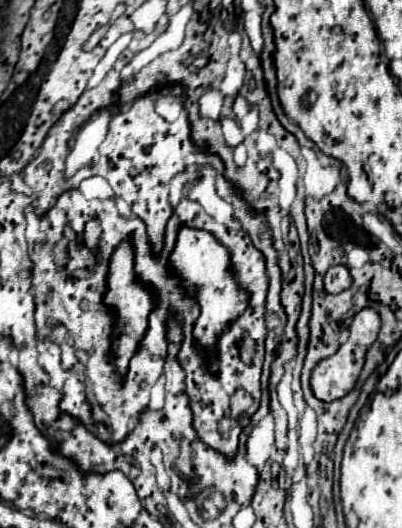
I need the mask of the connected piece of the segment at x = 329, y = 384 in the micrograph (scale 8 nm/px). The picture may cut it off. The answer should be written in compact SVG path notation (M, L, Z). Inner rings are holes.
M364 308L360 310L352 324L350 324L350 338L346 344L342 344L338 348L338 352L326 360L322 360L314 372L312 372L312 378L310 378L310 384L312 384L312 390L314 390L314 396L320 398L320 400L338 400L342 396L346 396L358 382L358 376L362 372L362 366L364 366L364 356L366 356L366 350L368 346L374 342L378 337L378 330L380 330L380 316L374 308Z

